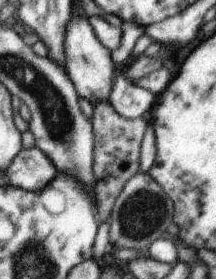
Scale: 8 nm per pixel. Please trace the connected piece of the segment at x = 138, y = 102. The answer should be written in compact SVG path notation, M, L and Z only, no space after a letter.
M119 63L116 68L118 74L110 97L112 106L117 110L117 113L121 114L121 117L128 120L148 117L155 96L150 91L133 85L126 76L126 72L120 71Z

